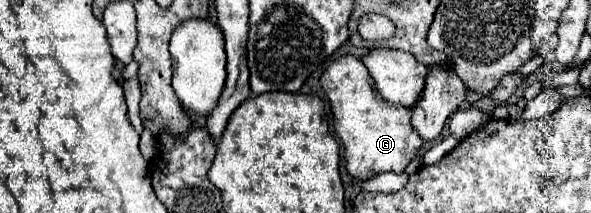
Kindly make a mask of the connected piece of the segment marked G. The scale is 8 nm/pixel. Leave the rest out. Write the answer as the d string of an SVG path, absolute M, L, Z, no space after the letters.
M355 56L337 58L321 76L321 88L331 100L335 134L345 148L347 172L361 182L383 172L403 172L423 146L423 138L417 136L411 126L411 110L407 106L389 104L371 80L363 62Z

